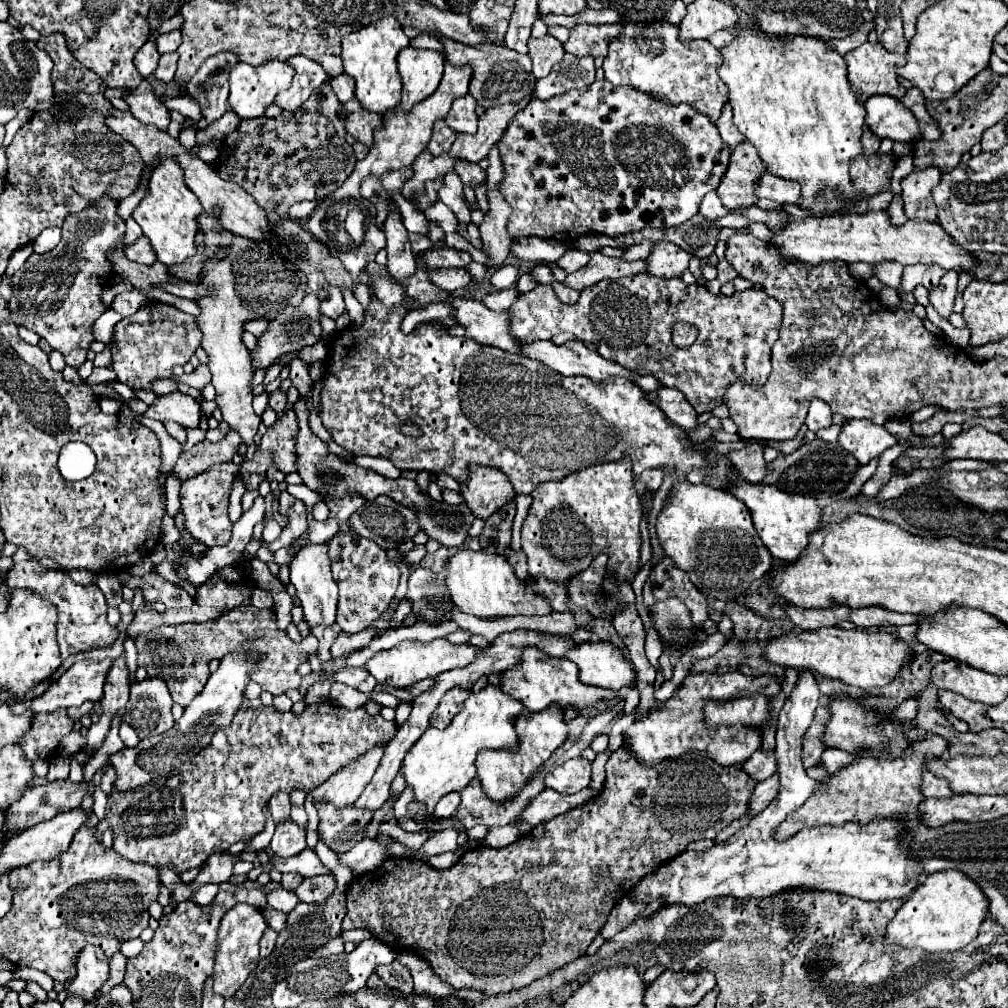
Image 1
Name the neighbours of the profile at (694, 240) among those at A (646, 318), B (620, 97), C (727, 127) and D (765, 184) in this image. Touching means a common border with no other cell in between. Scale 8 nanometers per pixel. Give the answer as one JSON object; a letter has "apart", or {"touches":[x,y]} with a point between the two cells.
{"A":"apart","B":{"touches":[657,227]},"C":"apart","D":"apart"}

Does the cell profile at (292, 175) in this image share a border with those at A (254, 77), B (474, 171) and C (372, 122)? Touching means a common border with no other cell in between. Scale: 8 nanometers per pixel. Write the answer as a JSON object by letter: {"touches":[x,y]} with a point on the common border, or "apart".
{"A":{"touches":[253,118]},"B":"apart","C":{"touches":[345,119]}}

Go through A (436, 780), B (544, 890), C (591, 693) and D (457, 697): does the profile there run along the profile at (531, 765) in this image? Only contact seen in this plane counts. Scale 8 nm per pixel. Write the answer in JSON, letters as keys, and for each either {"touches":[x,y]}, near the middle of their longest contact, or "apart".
{"A":{"touches":[501,749]},"B":"apart","C":{"touches":[545,709]},"D":"apart"}

